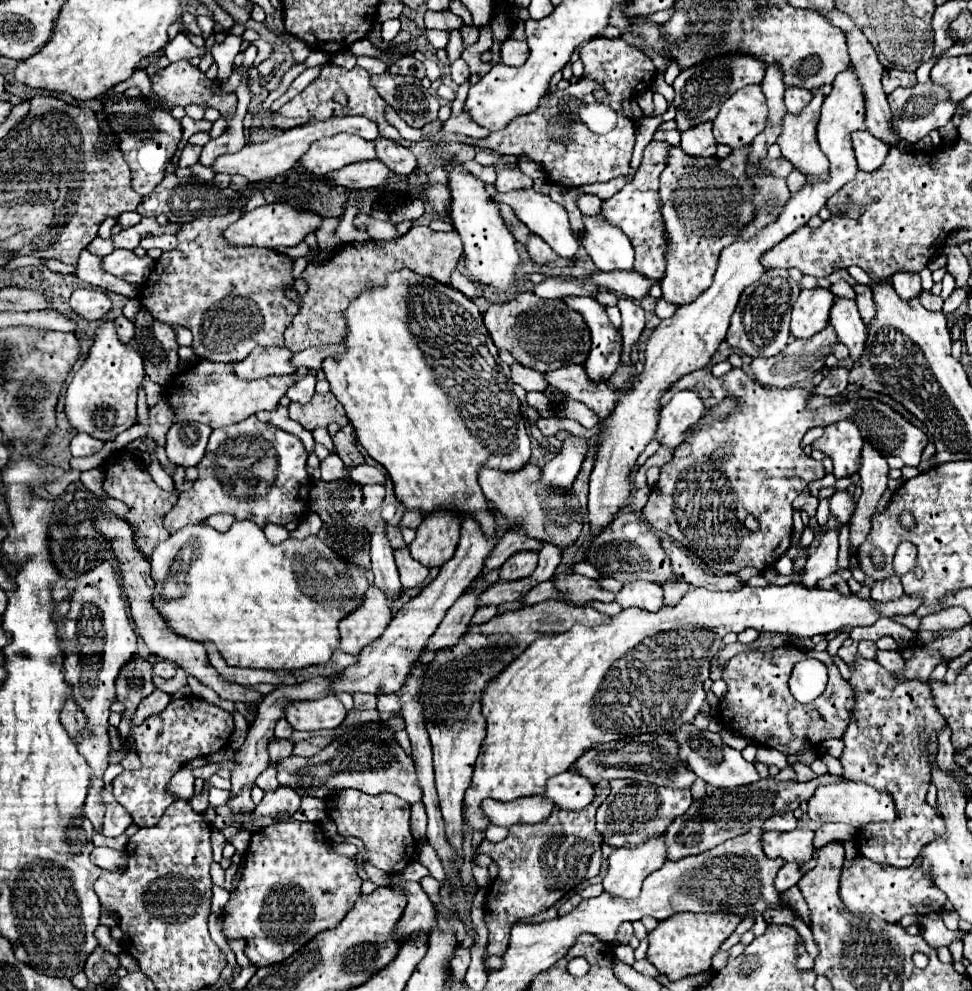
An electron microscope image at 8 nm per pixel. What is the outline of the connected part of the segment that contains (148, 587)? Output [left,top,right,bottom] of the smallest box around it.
[95,514,261,702]

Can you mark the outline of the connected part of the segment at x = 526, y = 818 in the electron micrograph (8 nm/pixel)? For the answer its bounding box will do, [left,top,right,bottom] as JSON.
[481,796,555,828]

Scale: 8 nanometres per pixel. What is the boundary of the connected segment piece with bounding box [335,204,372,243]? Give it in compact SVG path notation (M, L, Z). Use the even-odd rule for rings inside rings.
M346 204L343 218L335 231L335 236L344 243L372 240L367 232L360 232L353 226L353 219L358 212L359 208L357 206Z

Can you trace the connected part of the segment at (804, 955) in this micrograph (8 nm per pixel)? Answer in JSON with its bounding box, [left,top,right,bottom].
[797,940,813,970]

